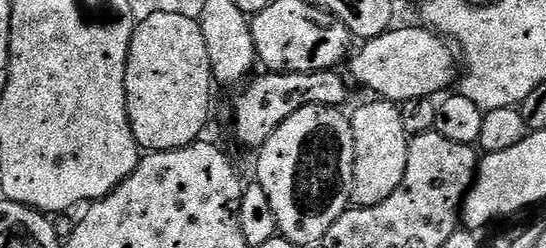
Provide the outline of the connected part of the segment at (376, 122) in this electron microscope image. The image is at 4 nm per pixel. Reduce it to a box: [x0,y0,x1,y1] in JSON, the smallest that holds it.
[351,98,409,208]

